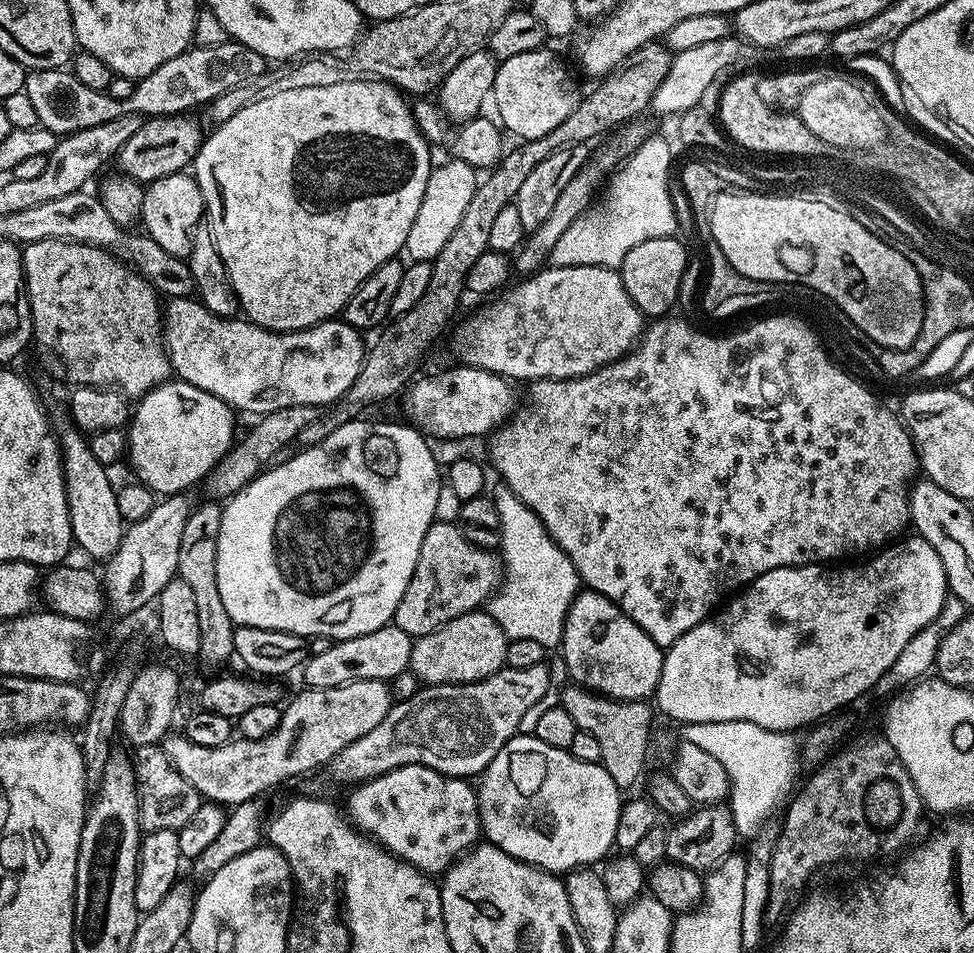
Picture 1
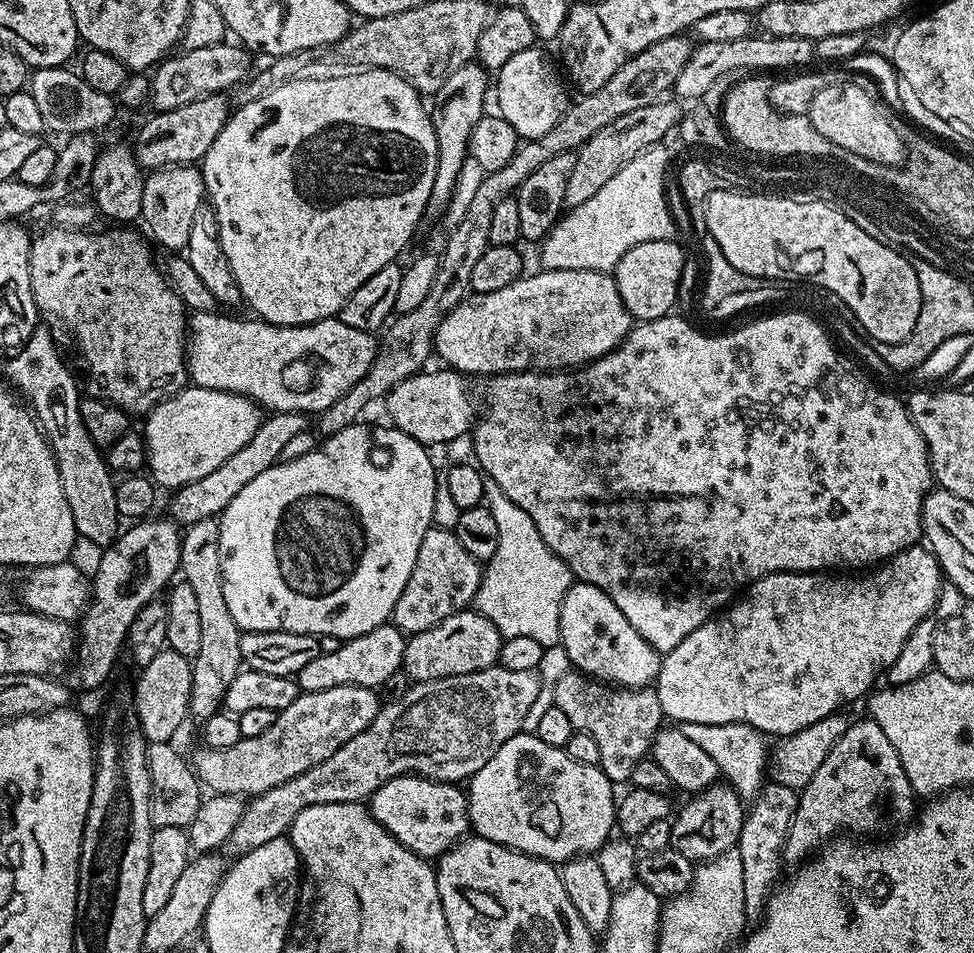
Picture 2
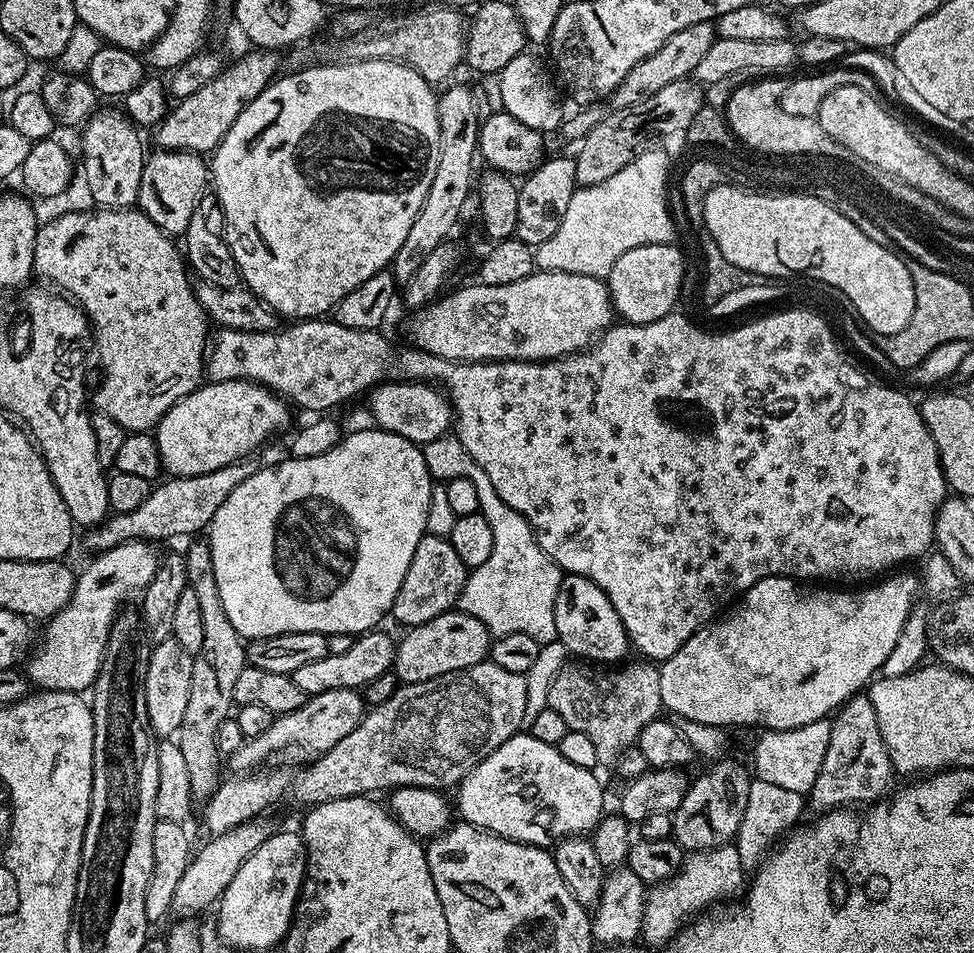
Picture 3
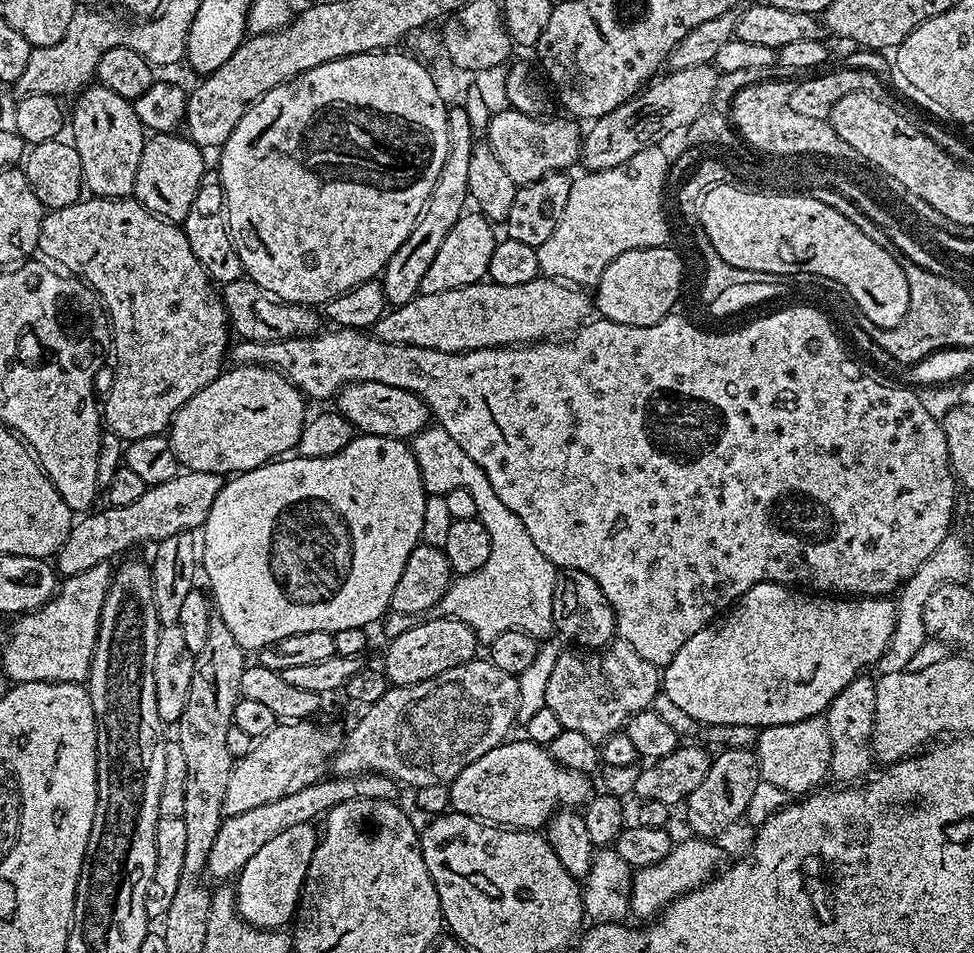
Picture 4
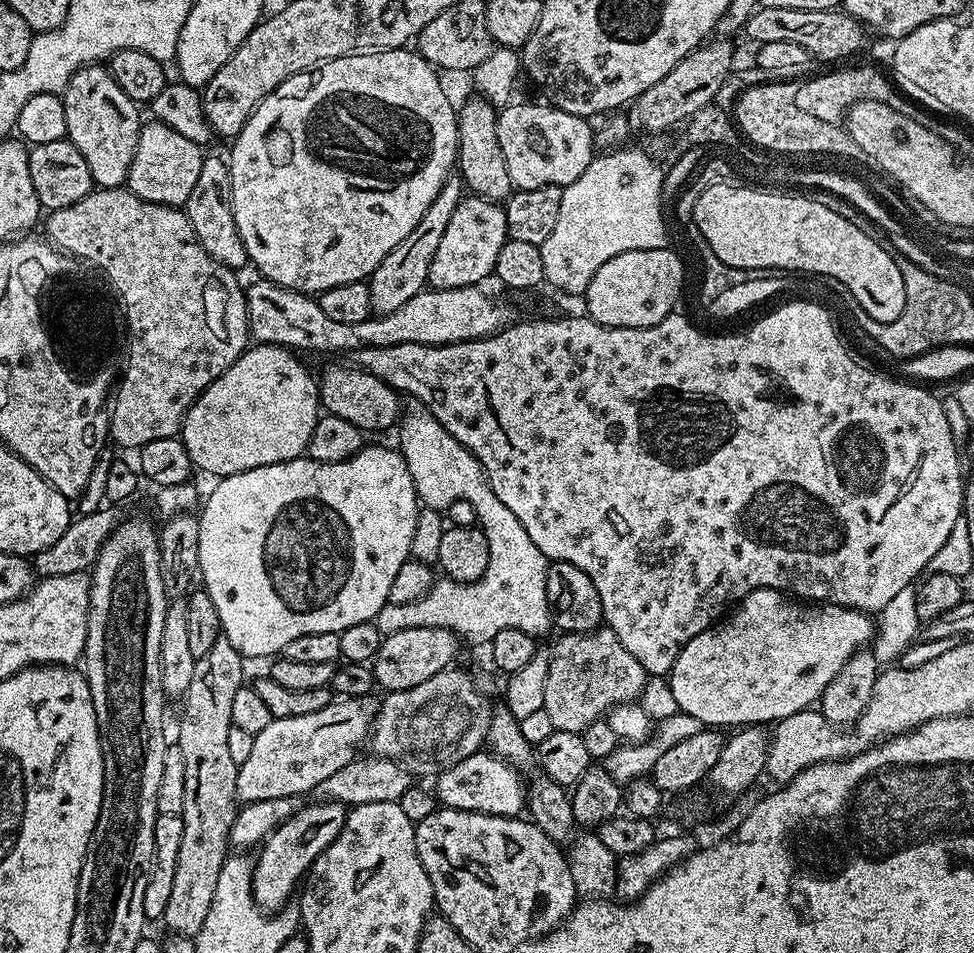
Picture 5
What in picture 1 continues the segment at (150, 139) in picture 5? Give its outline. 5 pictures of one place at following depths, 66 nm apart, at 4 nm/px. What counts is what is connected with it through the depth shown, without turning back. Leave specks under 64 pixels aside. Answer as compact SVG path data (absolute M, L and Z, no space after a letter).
M187 171L166 174L162 178L151 181L144 188L144 201L140 211L140 220L144 224L143 231L162 250L170 254L186 258L192 249L192 234L198 225L205 219L204 199L202 190L198 186L195 175Z

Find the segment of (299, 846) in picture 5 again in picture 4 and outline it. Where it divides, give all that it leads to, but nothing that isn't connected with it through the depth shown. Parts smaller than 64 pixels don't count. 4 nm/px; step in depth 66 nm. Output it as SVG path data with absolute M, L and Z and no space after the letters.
M312 824L290 826L290 830L282 830L282 834L270 838L270 842L266 842L250 862L246 862L234 880L236 910L245 922L255 928L280 930L295 917L306 870L316 849L318 832L314 829Z

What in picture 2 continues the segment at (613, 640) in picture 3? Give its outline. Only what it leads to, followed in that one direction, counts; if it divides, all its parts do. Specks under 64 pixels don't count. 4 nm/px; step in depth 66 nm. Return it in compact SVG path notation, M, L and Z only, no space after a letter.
M574 582L566 590L560 615L560 643L575 671L617 688L649 687L660 672L661 653L655 652L650 642L626 622L626 614L593 584Z

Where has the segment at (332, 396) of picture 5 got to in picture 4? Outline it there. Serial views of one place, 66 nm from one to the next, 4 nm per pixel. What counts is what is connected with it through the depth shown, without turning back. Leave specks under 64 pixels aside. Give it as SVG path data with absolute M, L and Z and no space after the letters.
M386 382L348 384L336 393L334 408L352 423L357 433L365 436L393 436L395 440L407 441L430 424L429 410L418 394L398 386L386 386Z

